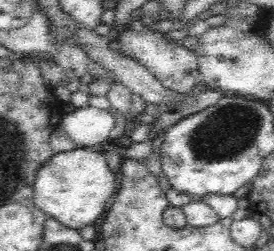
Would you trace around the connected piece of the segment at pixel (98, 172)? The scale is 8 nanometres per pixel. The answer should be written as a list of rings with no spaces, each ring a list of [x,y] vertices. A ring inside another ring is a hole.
[[[76,148],[53,155],[38,169],[33,201],[37,209],[65,227],[81,230],[85,225],[96,225],[101,220],[110,199],[117,194],[118,184],[118,175],[109,168],[104,153]]]

